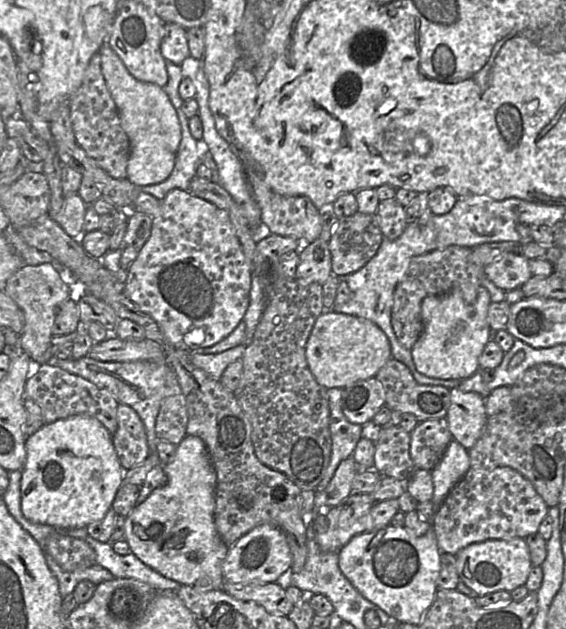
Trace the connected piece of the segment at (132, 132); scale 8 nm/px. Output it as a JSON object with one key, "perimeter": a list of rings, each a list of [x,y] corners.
{"perimeter":[[[108,41],[101,46],[99,54],[103,77],[130,141],[126,178],[135,186],[161,183],[173,170],[181,141],[181,126],[175,108],[163,87],[135,79]]]}

